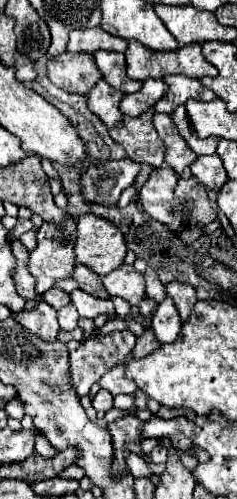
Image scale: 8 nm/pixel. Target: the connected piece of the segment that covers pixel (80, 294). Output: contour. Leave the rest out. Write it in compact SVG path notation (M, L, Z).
M73 290L69 296L71 296L71 304L77 308L81 318L91 318L93 320L99 314L109 314L109 316L115 314L115 308L113 308L111 300L97 298L97 296L87 294L83 290Z

